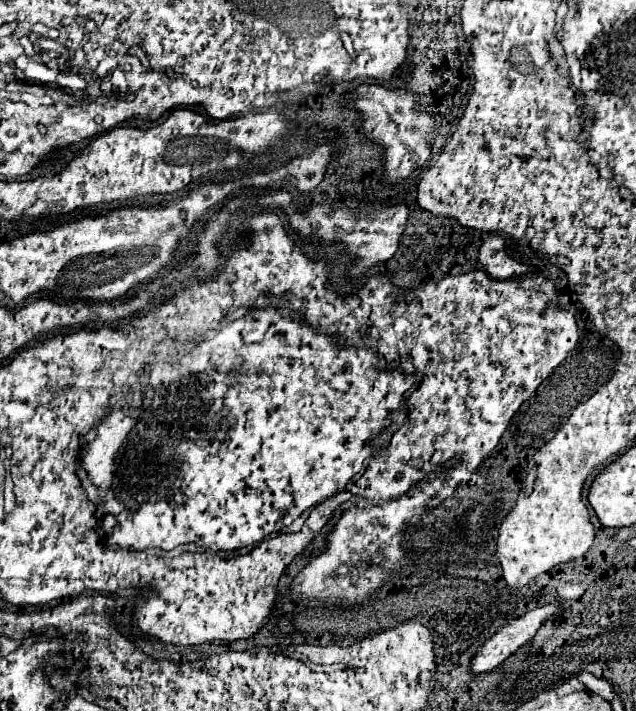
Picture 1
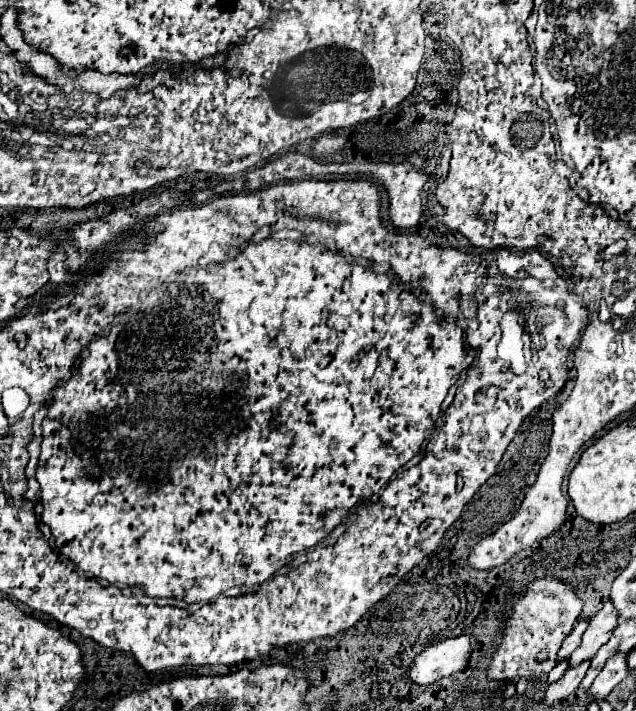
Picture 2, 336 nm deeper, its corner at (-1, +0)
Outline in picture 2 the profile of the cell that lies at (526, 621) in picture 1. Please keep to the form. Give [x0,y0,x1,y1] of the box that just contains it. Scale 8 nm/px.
[408,635,472,685]

